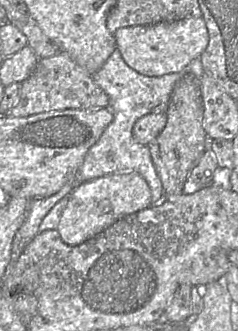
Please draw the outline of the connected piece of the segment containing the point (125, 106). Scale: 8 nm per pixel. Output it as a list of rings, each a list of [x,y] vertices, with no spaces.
[[[117,48],[113,51],[104,65],[92,75],[95,83],[109,97],[109,108],[113,113],[113,120],[97,142],[87,151],[77,181],[74,182],[74,188],[81,182],[97,177],[118,172],[137,171],[149,185],[152,204],[157,204],[165,198],[165,191],[152,161],[149,146],[137,142],[132,130],[135,121],[143,115],[165,111],[175,85],[187,72],[200,78],[204,73],[200,57],[194,59],[184,71],[162,76],[145,76],[130,68]]]

